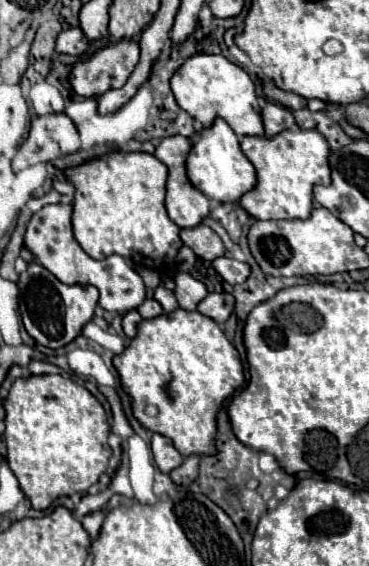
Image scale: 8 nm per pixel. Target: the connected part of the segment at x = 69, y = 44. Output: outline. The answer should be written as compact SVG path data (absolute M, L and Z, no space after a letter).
M71 27L59 33L55 41L55 51L57 53L67 53L67 55L81 55L87 49L87 37L79 27Z

